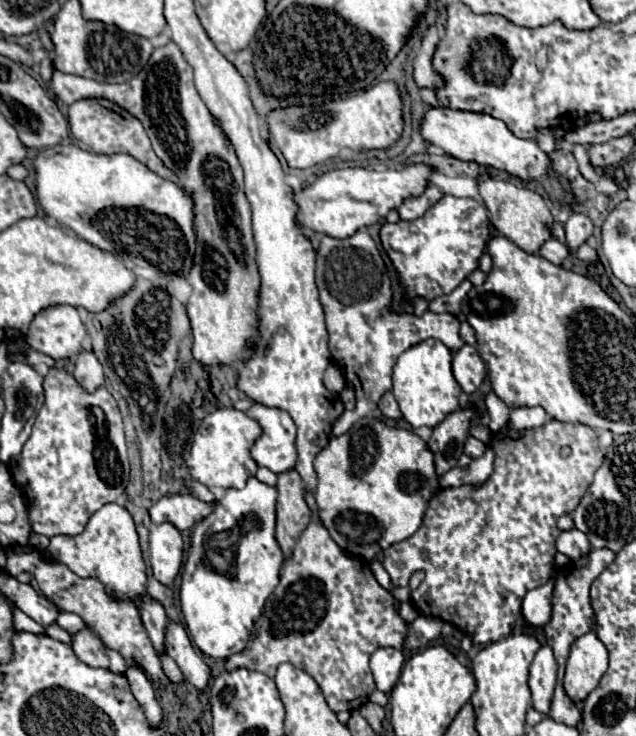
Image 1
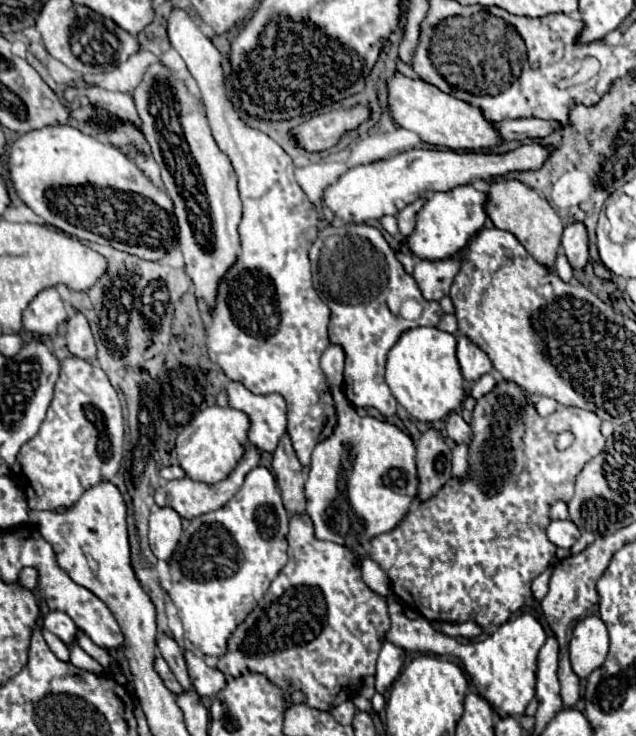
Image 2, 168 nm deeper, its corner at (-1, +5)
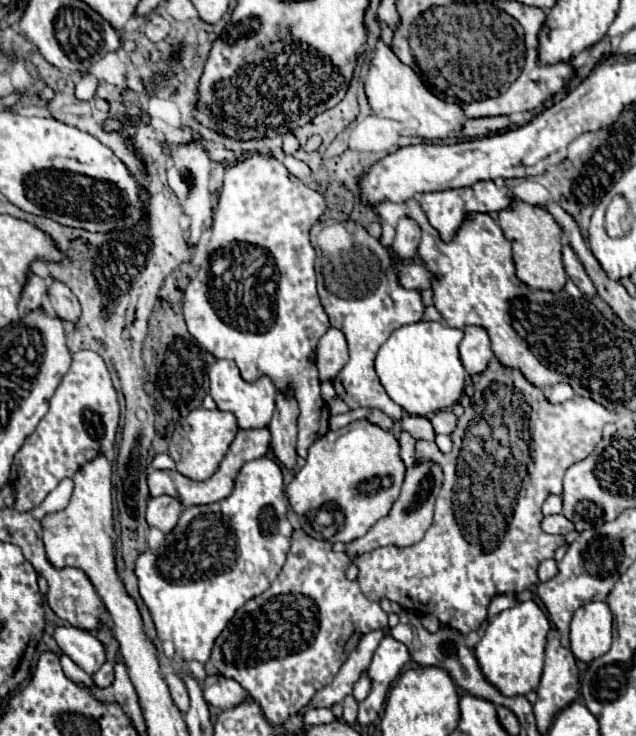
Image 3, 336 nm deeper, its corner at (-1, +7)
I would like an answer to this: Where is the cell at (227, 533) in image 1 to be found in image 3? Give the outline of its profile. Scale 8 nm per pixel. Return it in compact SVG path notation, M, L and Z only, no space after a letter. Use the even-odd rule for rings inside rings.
M267 457L253 459L241 467L235 489L227 499L185 509L173 533L165 537L165 545L157 553L147 551L139 555L135 567L139 593L153 615L159 637L163 641L173 641L183 659L207 663L215 639L227 627L235 611L243 607L251 597L267 591L281 571L285 555L289 551L291 531L293 527L287 521L287 495L283 487L283 473L281 467Z

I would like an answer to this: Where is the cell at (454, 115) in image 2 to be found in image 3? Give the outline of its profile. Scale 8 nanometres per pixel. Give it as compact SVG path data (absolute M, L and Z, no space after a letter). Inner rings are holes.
M377 41L375 57L371 61L369 75L365 81L365 93L377 117L401 121L405 125L403 135L413 135L413 137L423 137L423 139L447 139L451 133L459 133L467 121L459 105L443 101L437 95L433 95L421 83L421 77L411 67L403 65L383 41Z

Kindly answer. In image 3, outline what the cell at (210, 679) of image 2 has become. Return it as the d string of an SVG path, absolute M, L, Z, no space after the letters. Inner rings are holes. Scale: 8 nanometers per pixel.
M207 675L203 679L203 697L213 707L231 709L241 701L245 701L247 691L237 681L231 681L229 677Z

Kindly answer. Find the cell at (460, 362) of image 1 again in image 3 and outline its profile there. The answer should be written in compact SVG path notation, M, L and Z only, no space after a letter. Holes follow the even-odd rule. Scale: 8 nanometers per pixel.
M467 327L465 337L459 343L459 355L469 375L483 373L483 369L487 369L489 361L495 357L491 351L487 331L483 327Z

